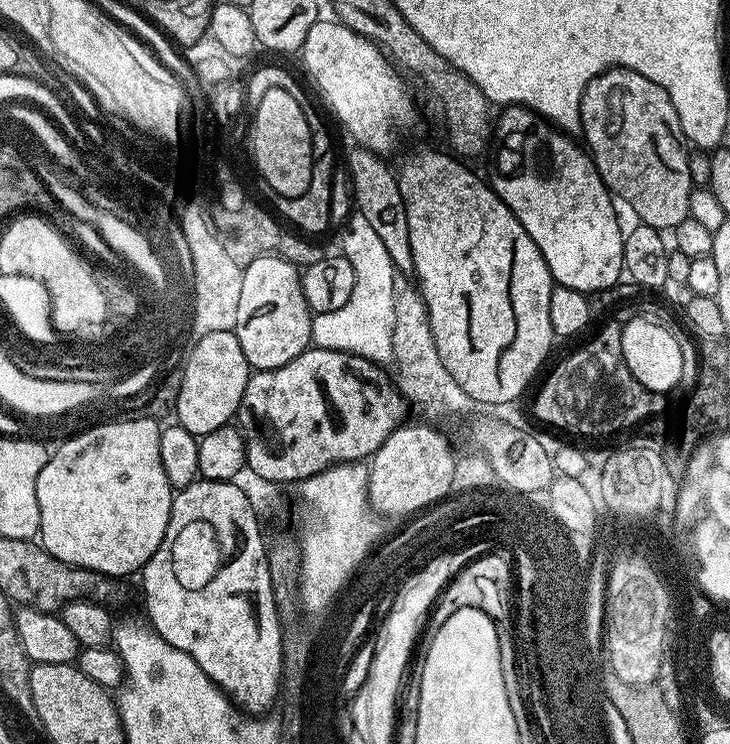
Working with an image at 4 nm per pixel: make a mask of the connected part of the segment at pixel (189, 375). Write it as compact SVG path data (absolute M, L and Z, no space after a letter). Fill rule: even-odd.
M235 331L208 333L195 343L182 364L182 386L175 412L181 426L199 438L210 434L210 430L218 430L239 413L250 369Z

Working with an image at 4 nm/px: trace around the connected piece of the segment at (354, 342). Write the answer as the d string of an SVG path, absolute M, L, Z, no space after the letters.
M352 214L348 229L341 238L342 255L354 266L354 290L346 306L329 312L318 312L312 318L312 344L317 348L353 352L384 366L392 360L394 334L394 282L397 270L387 253L385 243L376 235L366 218Z

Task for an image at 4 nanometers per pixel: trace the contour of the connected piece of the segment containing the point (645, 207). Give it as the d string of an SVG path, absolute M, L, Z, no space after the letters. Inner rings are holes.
M610 68L598 74L584 87L580 103L580 132L602 182L613 197L620 199L621 196L632 207L639 223L661 230L675 230L688 217L694 189L688 165L690 152L682 139L674 102L670 102L670 94L666 94L662 86L629 68Z

